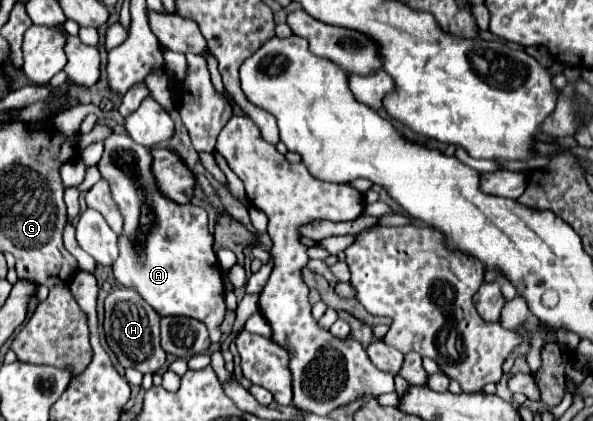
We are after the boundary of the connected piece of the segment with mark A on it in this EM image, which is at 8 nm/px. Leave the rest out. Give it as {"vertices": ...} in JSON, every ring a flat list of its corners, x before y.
{"vertices":[[109,135,105,139,105,153,99,161,101,175,109,181,111,193,119,209,123,211,125,227,119,237,119,259,113,263,115,279,123,287,131,287,159,311,159,315,185,315,199,319,207,325,211,343,221,341,219,325,225,315,225,285,221,279,221,269,217,257,213,253,213,235,207,227,207,211,199,205,179,207,169,199,163,199,159,191,155,191,155,181,151,179,151,153,143,145,137,145,127,135]]}

